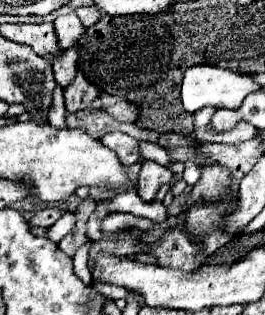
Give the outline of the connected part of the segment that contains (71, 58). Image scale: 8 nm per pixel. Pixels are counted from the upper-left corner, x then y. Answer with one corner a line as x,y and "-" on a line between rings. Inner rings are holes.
71,47
67,51
61,51
61,55
53,61
53,71
55,71
55,81
61,89
67,87
75,79
77,73
77,47

